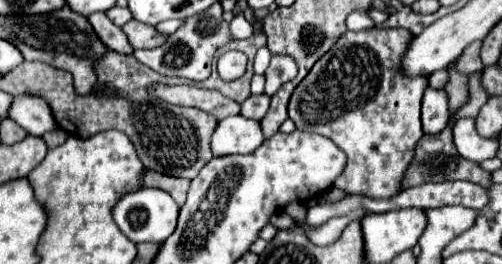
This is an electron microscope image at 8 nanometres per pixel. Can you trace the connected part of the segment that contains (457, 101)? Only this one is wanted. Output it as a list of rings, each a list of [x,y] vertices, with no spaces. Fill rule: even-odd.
[[[452,64],[448,66],[450,72],[450,82],[444,88],[448,94],[448,102],[450,102],[450,112],[456,112],[466,100],[468,100],[468,76],[466,74],[458,74]]]

